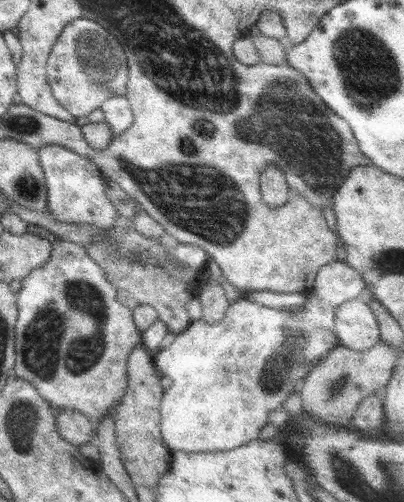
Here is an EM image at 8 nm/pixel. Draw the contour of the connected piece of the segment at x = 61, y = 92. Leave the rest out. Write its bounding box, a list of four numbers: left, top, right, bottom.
[46,19,129,117]

